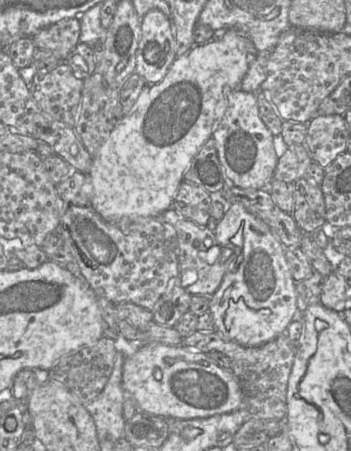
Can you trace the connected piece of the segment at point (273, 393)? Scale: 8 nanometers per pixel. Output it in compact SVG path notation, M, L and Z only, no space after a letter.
M195 331L183 338L182 345L204 353L218 351L224 354L230 360L232 371L241 388L242 407L246 408L250 416L262 421L285 420L287 384L296 354L286 333L280 334L263 345L248 347L225 338L217 331Z

